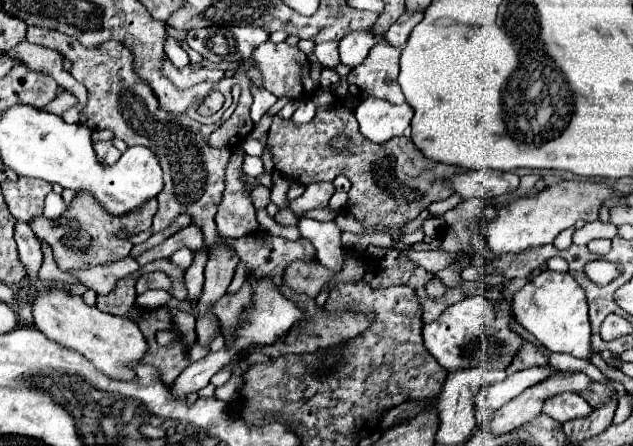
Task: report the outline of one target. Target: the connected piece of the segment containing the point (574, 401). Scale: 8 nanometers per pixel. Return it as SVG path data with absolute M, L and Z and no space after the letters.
M556 394L554 398L546 400L544 412L558 422L568 422L574 418L588 418L592 414L592 406L578 394Z

